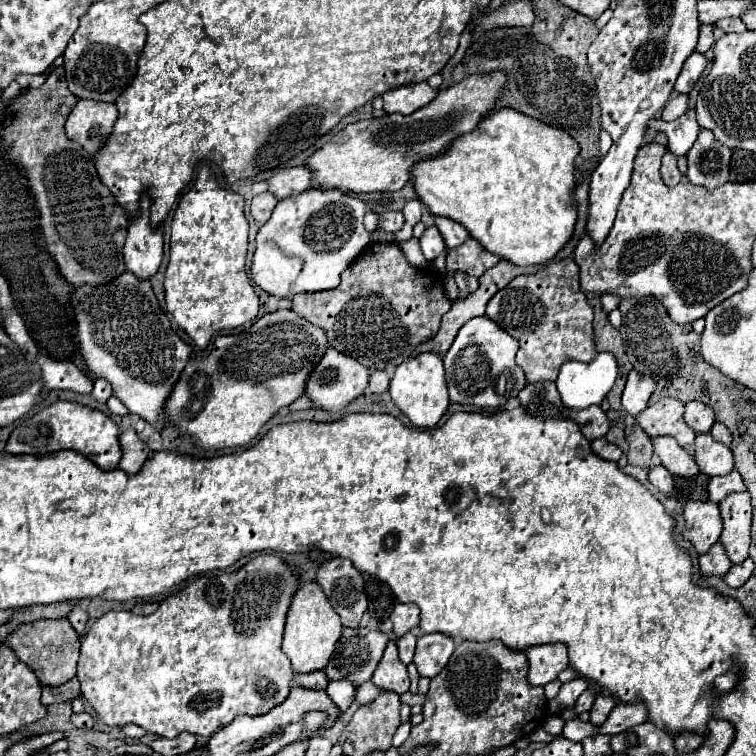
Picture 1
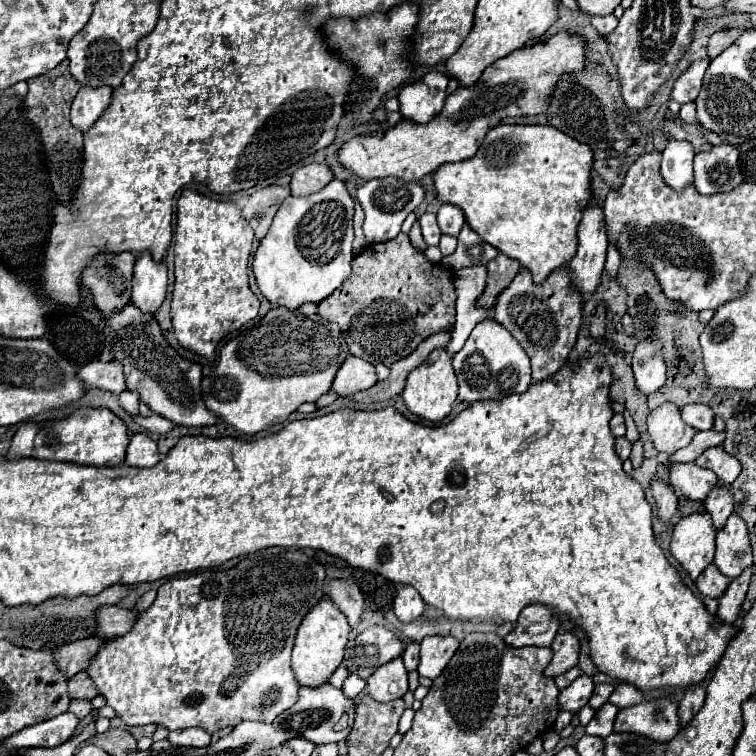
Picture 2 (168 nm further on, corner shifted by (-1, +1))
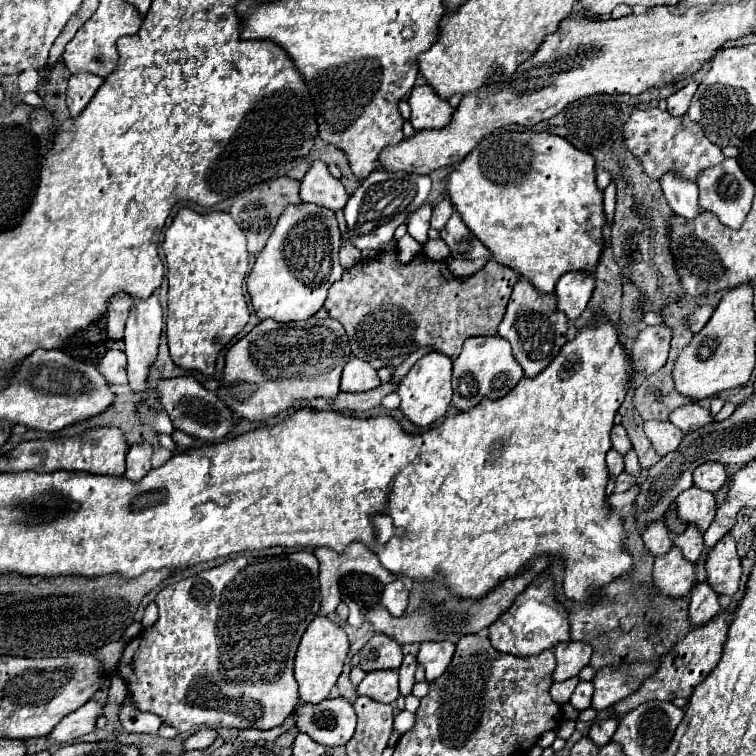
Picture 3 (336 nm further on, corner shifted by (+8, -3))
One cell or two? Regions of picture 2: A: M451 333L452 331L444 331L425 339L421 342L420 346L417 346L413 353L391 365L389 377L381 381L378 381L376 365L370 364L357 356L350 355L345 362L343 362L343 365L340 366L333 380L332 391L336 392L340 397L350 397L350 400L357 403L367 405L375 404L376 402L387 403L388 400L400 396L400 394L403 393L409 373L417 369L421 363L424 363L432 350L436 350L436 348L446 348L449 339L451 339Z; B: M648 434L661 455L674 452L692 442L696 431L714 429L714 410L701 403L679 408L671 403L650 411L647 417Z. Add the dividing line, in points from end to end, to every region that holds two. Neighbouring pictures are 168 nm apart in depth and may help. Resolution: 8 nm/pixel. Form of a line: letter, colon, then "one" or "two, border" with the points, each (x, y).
A: two, border (378, 381), (371, 387), (356, 391), (349, 396)
B: two, border (680, 408), (681, 418), (695, 431)

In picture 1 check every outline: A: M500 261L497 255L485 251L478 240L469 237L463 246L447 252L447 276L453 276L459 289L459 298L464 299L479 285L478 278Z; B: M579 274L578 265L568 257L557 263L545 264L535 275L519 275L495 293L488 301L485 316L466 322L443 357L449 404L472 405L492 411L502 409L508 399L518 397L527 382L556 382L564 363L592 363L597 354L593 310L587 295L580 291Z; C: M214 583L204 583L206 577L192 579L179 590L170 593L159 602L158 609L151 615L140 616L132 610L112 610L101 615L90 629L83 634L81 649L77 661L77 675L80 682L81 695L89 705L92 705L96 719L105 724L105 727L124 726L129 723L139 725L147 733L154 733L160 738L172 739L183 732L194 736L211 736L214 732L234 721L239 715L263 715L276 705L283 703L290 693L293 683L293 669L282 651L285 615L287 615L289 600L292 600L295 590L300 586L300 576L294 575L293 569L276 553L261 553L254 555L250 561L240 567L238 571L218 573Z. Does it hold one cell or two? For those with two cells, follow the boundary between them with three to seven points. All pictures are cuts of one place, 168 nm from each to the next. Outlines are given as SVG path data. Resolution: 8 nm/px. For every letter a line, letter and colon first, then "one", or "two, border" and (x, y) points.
A: two, border (453, 275), (456, 270), (461, 270), (477, 278)
B: two, border (485, 316), (493, 320), (518, 344), (514, 359), (527, 381)
C: one

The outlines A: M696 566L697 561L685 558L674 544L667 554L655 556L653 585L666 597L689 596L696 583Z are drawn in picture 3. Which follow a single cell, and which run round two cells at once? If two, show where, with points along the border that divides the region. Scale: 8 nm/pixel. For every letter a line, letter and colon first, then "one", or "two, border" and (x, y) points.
A: one

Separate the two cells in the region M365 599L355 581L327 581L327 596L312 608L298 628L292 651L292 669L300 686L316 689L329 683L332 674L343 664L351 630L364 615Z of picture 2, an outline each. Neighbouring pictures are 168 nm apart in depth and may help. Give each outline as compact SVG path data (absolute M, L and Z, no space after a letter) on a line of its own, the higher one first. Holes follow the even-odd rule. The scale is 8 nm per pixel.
M331 579L327 581L327 596L345 614L351 628L357 627L364 616L361 612L366 612L365 599L357 583L352 580L346 582L342 579Z
M329 596L312 608L298 628L292 651L292 669L300 686L316 689L329 683L332 674L343 664L352 628L345 614Z

